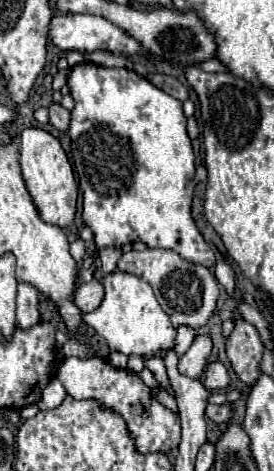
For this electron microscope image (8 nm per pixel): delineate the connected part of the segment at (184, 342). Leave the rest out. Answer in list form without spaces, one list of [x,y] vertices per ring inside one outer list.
[[[180,326],[177,329],[177,336],[175,339],[175,352],[179,357],[184,355],[192,345],[195,338],[195,331],[187,326]]]

